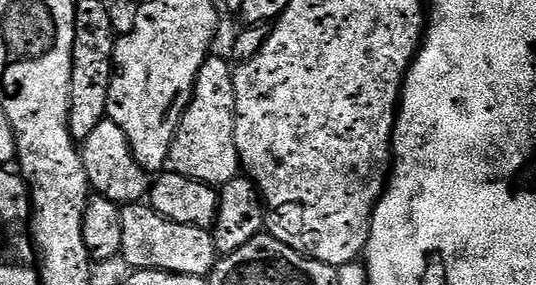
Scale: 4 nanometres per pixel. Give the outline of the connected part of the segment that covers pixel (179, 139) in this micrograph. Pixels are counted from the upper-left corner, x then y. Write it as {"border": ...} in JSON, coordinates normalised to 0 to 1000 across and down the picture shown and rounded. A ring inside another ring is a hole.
{"border":[[[407,186],[394,189],[369,249],[362,337],[347,389],[338,393],[332,456],[325,463],[321,523],[317,526],[315,596],[336,607],[343,621],[358,621],[375,642],[390,642],[394,656],[412,660],[416,642],[446,625],[448,575],[440,523],[440,312],[437,309],[438,239],[427,235]]]}

